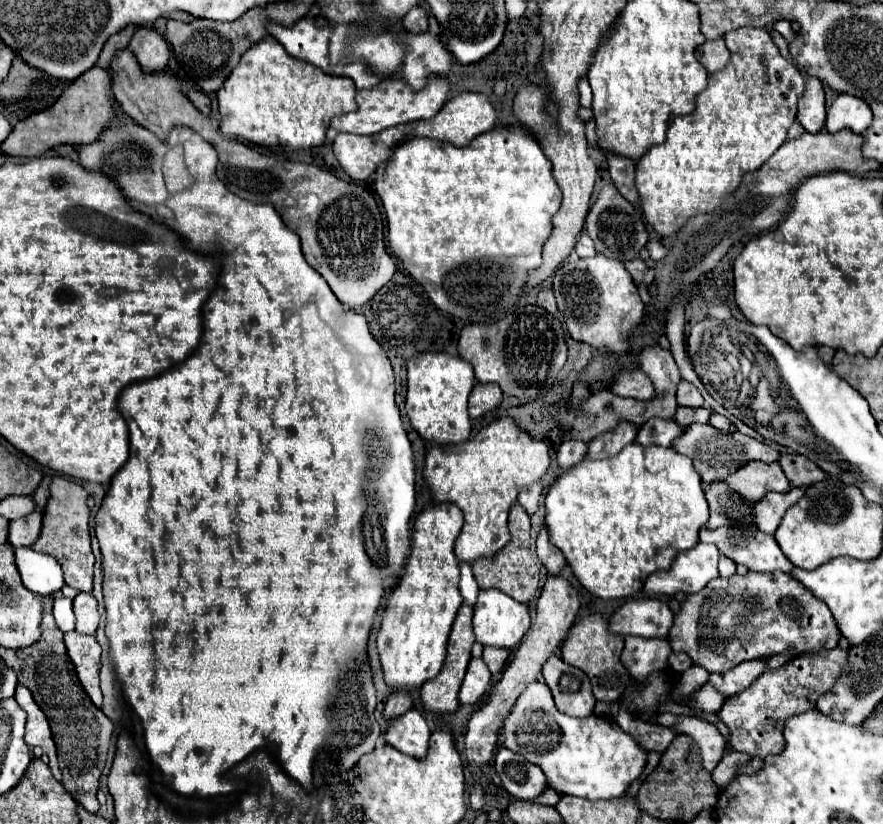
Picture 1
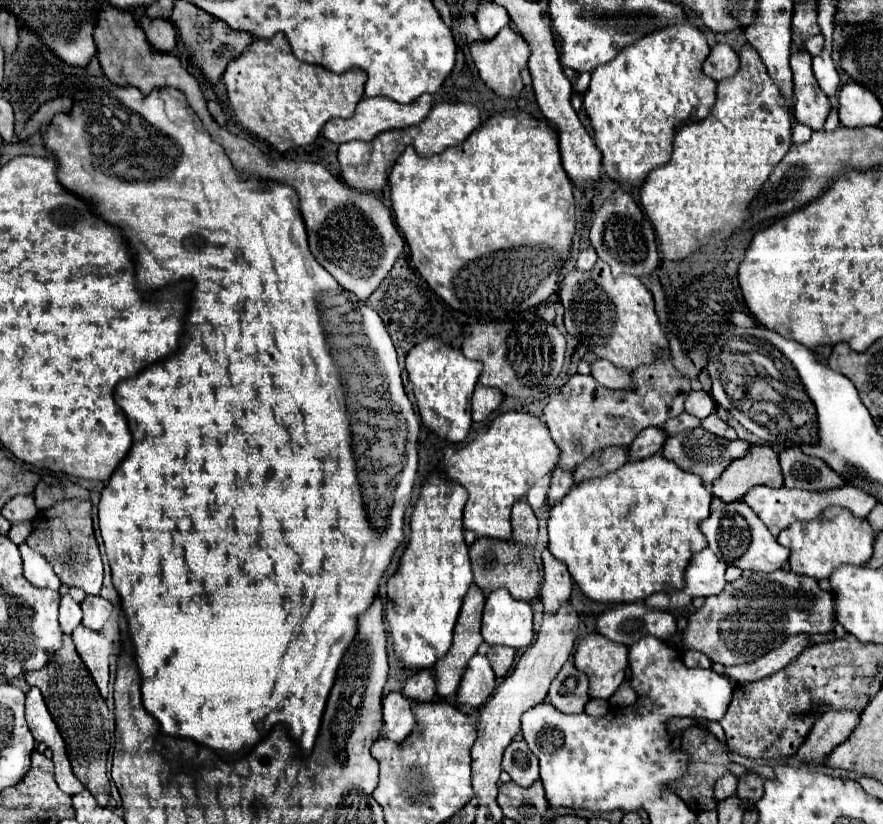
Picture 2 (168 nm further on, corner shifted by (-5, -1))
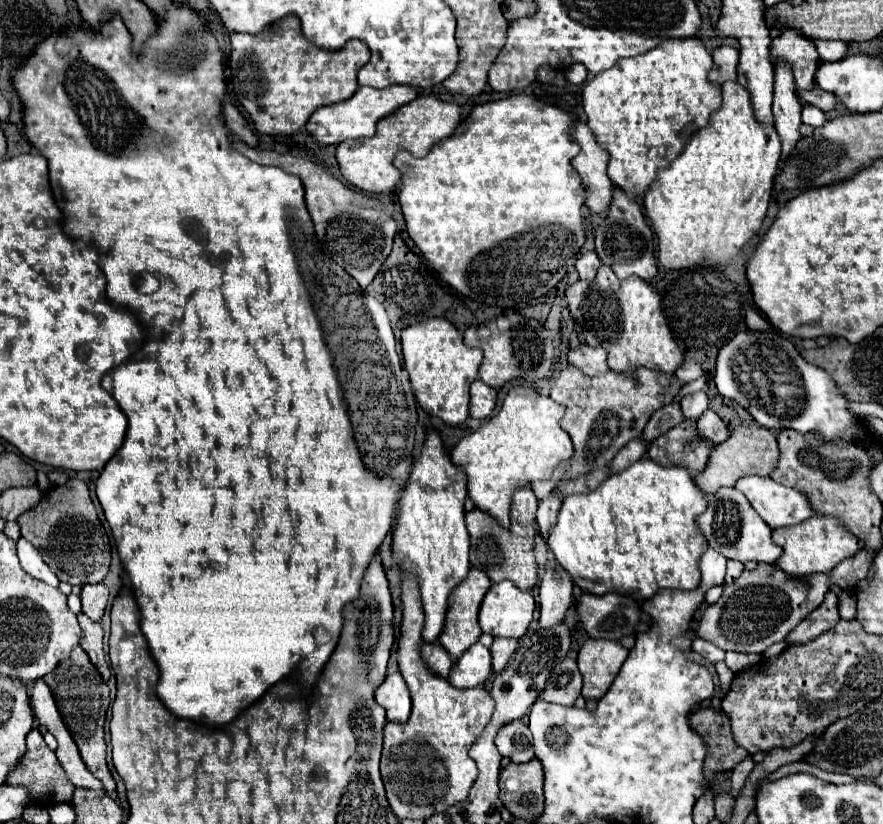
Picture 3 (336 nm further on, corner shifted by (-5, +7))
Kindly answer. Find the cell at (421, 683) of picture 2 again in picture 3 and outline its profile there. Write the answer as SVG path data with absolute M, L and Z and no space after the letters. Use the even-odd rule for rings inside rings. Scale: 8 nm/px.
M424 642L422 644L422 658L432 668L432 672L436 672L442 678L448 678L448 672L454 662L440 642Z

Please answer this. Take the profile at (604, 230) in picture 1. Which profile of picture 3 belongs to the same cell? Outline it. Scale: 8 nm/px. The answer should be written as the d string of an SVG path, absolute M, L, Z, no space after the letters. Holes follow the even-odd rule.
M620 188L614 190L610 210L604 222L596 228L596 254L600 262L610 266L614 274L618 274L622 280L628 276L640 276L644 282L650 282L658 272L658 266L654 260L654 234L640 206Z

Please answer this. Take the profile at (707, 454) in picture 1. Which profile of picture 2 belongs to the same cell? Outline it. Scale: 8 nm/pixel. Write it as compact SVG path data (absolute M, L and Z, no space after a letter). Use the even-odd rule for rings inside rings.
M698 426L698 428L692 428L688 432L680 432L676 436L670 436L668 442L662 448L662 454L668 460L676 462L680 468L698 474L704 482L710 484L710 482L714 482L714 480L718 480L722 476L722 472L728 468L728 464L732 460L738 460L738 458L746 456L750 452L750 446L752 444L746 442L746 440L726 440L726 438L712 436L702 426Z

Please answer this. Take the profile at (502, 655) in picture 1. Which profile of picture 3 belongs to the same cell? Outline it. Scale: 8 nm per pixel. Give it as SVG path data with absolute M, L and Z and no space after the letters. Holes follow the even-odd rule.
M494 638L494 644L490 646L492 652L492 670L498 674L506 668L510 656L516 652L518 648L518 640L510 640L510 638Z

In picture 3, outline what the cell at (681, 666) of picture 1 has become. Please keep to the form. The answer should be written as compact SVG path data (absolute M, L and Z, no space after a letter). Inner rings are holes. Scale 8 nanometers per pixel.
M694 638L692 650L698 652L698 654L702 654L702 656L704 656L706 660L710 660L712 664L724 660L724 650L720 650L716 644L712 644L712 642L708 642L708 640L702 640L702 638Z

